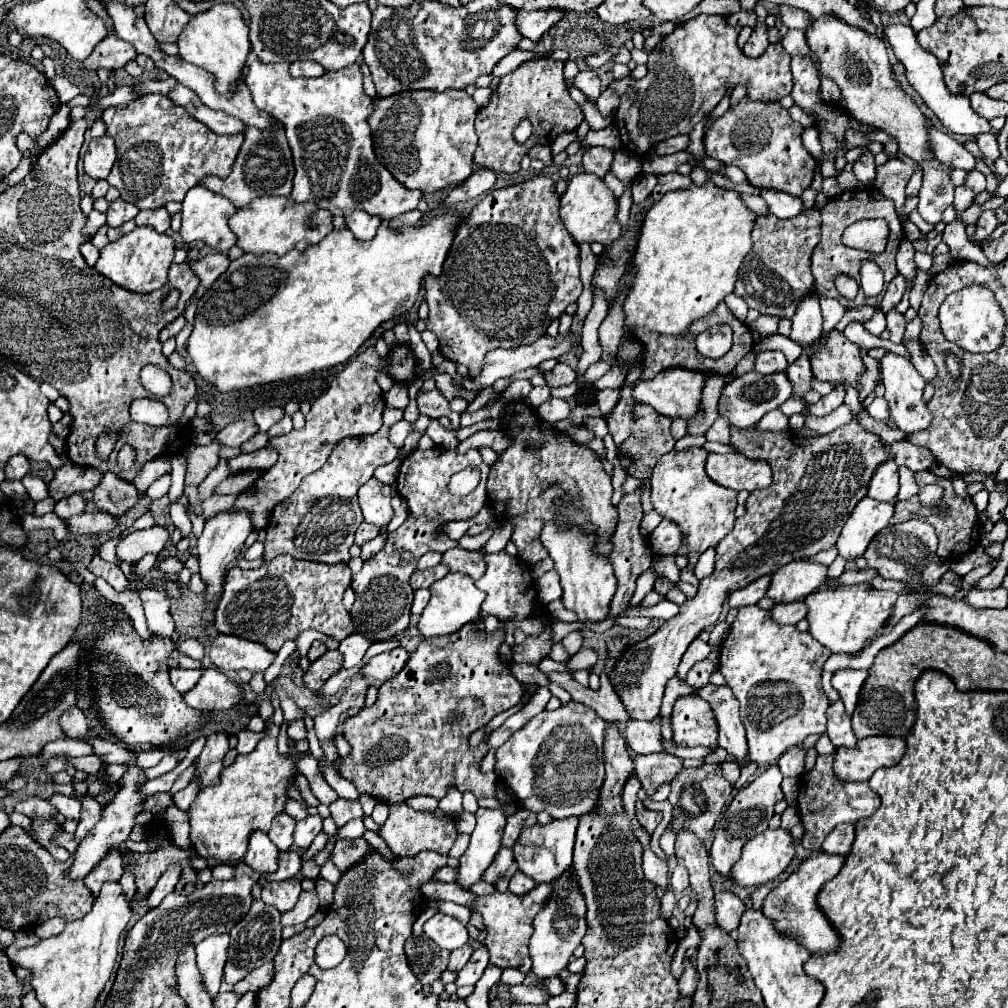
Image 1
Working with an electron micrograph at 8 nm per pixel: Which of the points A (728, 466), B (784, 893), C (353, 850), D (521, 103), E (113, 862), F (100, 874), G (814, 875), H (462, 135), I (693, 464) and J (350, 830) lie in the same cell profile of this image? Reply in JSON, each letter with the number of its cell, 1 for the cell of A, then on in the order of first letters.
{"A":1,"B":2,"C":3,"D":4,"E":5,"F":5,"G":2,"H":6,"I":7,"J":8}

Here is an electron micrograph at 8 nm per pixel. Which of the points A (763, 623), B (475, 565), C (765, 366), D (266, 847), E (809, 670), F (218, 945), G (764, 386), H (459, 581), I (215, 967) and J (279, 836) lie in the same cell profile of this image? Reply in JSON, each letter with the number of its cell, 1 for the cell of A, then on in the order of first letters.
{"A":1,"B":2,"C":3,"D":4,"E":1,"F":5,"G":6,"H":7,"I":5,"J":8}

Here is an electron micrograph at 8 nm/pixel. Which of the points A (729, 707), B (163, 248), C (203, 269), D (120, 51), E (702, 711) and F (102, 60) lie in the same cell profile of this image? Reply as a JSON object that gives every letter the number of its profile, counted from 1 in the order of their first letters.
{"A":1,"B":2,"C":3,"D":4,"E":5,"F":4}

